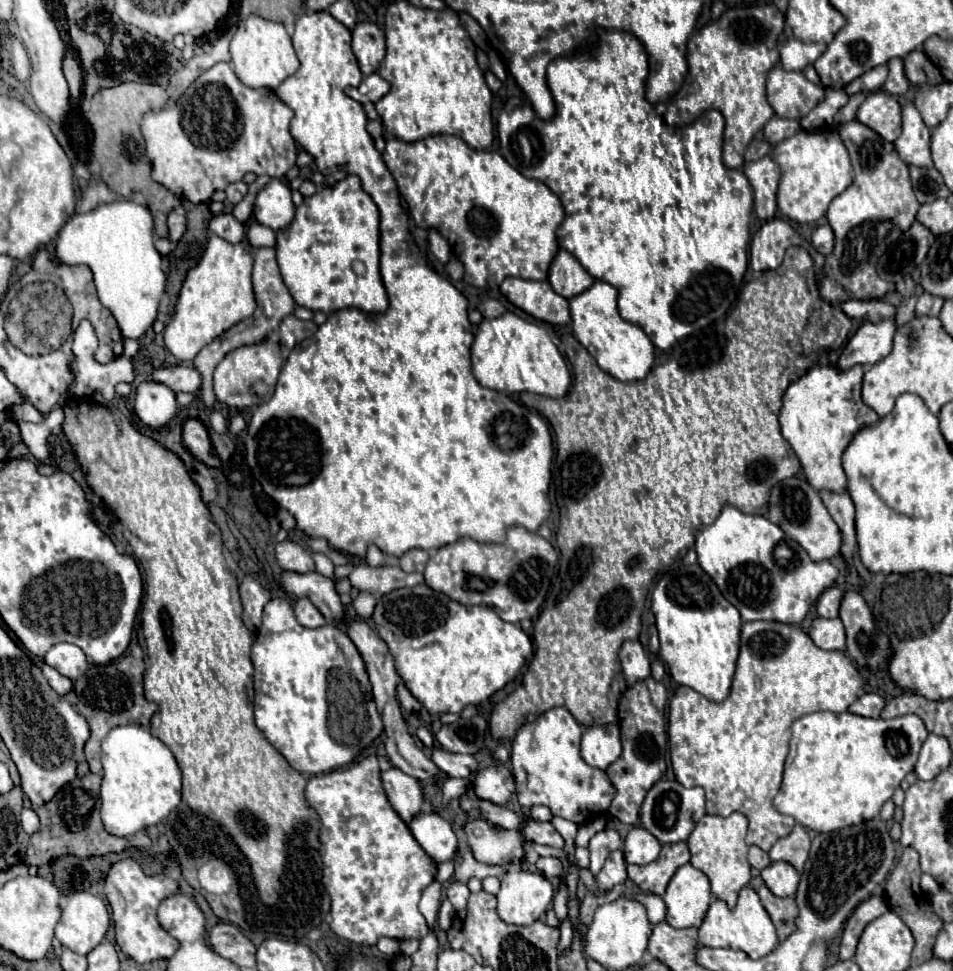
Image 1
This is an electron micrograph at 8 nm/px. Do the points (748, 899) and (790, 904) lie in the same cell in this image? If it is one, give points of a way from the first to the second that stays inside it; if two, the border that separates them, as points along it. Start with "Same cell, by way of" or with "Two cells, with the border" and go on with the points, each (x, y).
Two cells, with the border (757, 891), (764, 909), (768, 912), (776, 928), (779, 942)

